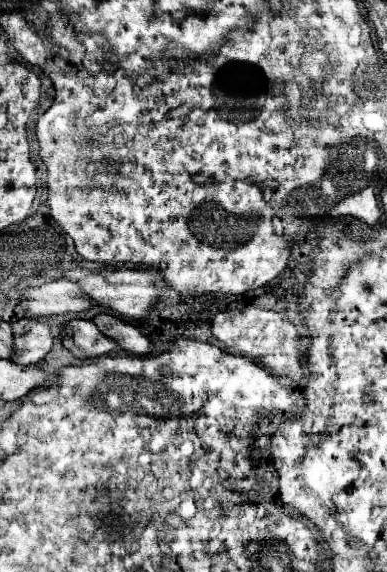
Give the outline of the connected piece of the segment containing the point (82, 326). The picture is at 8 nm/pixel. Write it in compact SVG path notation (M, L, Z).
M70 320L62 330L62 344L76 356L76 358L96 358L110 352L120 350L116 346L116 340L106 338L94 326L92 320Z

